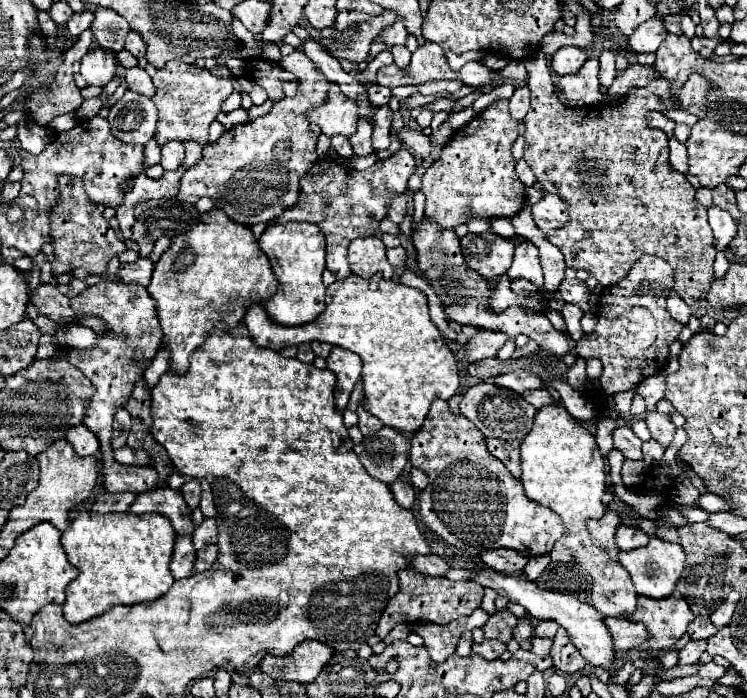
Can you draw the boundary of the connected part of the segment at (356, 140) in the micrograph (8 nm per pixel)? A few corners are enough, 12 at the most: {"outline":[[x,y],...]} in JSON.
{"outline":[[360,120],[350,140],[356,156],[374,154],[372,126]]}

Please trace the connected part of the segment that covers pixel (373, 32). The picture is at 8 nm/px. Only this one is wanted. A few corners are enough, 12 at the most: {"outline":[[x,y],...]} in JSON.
{"outline":[[340,12],[326,46],[334,58],[360,64],[370,42],[396,14]]}

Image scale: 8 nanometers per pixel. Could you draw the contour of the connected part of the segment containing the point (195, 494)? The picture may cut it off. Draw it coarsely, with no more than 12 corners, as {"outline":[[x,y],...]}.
{"outline":[[200,480],[182,486],[186,504],[194,510],[200,504]]}

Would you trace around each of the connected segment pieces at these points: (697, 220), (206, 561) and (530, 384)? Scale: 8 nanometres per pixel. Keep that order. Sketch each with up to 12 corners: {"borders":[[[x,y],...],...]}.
{"borders":[[[528,58],[524,160],[568,222],[544,234],[604,286],[642,254],[686,304],[716,258],[652,110],[706,116],[692,74],[570,108]],[[216,544],[198,550],[194,572],[204,572],[218,556]],[[516,370],[496,376],[496,386],[518,394],[540,388],[542,380]]]}

